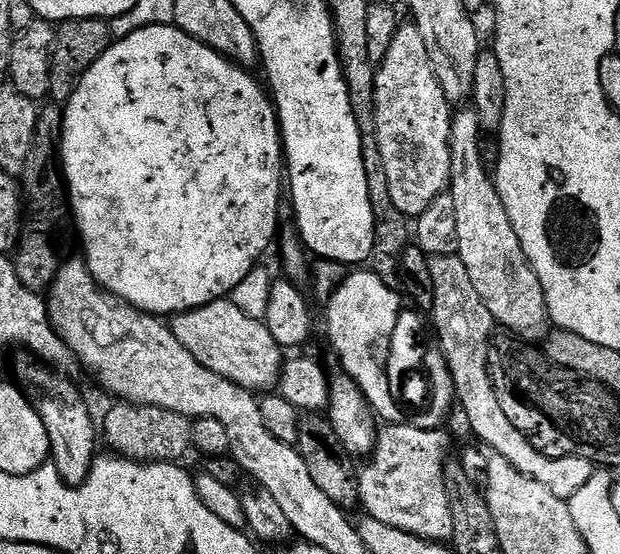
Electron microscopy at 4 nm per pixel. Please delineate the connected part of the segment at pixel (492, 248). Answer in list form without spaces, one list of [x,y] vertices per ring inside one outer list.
[[[460,108],[451,118],[449,186],[449,194],[457,213],[455,239],[460,244],[457,256],[461,263],[465,263],[465,271],[469,271],[469,283],[473,283],[485,307],[489,307],[489,315],[493,315],[496,326],[503,328],[504,325],[507,328],[504,330],[514,336],[538,343],[549,333],[545,291],[521,247],[521,239],[517,239],[517,231],[513,231],[509,211],[505,211],[505,203],[501,203],[501,195],[492,174],[483,161],[480,140],[479,116],[474,108]]]

